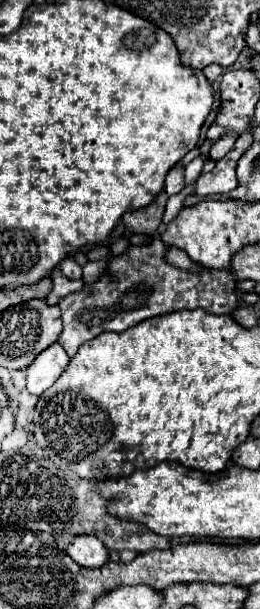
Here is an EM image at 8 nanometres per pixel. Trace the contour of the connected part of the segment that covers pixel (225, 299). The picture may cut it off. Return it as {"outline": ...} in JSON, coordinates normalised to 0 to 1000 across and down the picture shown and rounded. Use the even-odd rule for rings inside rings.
{"outline":[[[596,391],[581,401],[512,404],[473,420],[435,424],[419,430],[419,440],[373,463],[327,466],[304,479],[250,486],[227,496],[242,545],[219,562],[265,585],[288,585],[296,571],[319,562],[365,555],[404,542],[473,545],[565,522],[642,512],[781,506],[812,516],[888,516],[912,506],[912,460],[881,443],[781,440],[765,450],[712,447],[650,437],[627,424],[635,414],[642,404],[612,391]]]}

